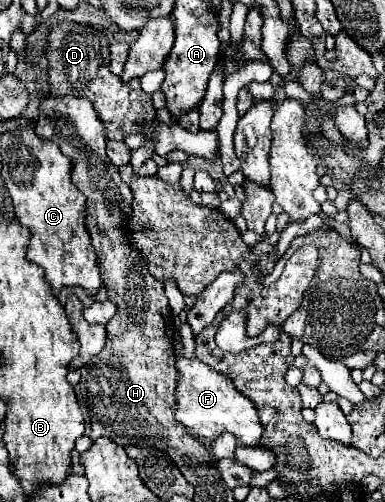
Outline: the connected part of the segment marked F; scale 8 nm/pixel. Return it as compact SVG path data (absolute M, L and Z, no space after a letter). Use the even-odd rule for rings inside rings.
M177 358L177 390L175 390L175 418L191 434L213 440L223 432L231 432L239 444L255 446L263 434L257 408L249 398L239 394L227 374L213 370L197 358Z

